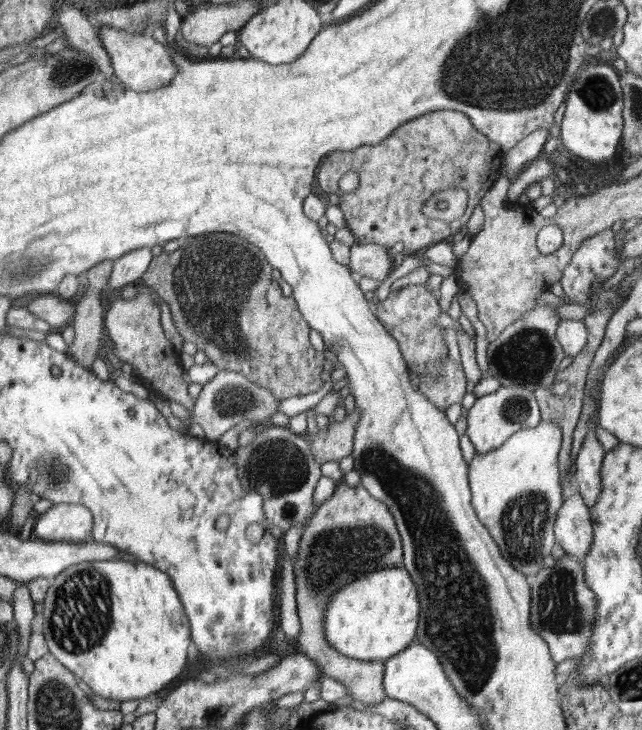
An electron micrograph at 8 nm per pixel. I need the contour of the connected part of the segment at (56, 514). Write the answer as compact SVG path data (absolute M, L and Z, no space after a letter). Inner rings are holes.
M56 503L44 513L39 513L34 534L41 541L59 541L66 543L85 543L91 541L93 535L93 515L86 506L74 503Z

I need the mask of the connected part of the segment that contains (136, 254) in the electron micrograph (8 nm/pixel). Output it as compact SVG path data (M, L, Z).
M142 248L126 253L124 257L117 258L108 277L106 288L118 290L130 282L139 282L144 272L152 267L154 257L150 248Z

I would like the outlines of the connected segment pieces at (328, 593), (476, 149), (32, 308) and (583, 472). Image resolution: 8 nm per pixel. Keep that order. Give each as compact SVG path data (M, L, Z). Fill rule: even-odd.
M342 480L304 528L297 561L293 565L300 621L296 643L298 652L318 664L322 677L341 681L342 686L346 686L346 692L366 706L380 704L387 698L384 685L385 662L358 661L347 658L330 647L325 634L326 612L331 598L342 586L348 586L356 578L382 568L398 569L398 564L402 564L400 538L396 520L385 503L374 498L361 484L349 486Z
M442 110L426 113L398 128L386 140L376 145L362 145L351 151L334 151L322 162L318 170L318 184L326 195L336 193L340 197L339 207L344 212L348 228L360 244L378 243L387 248L402 242L404 248L413 252L419 248L451 241L459 232L466 232L467 222L474 218L474 210L482 206L482 197L494 186L494 181L503 176L506 151L498 143L489 139L472 123L469 115L456 110ZM347 172L356 172L360 177L359 185L351 192L342 192L338 186L340 179ZM464 189L468 193L467 207L457 221L443 221L422 214L422 205L441 190Z
M44 293L32 300L27 310L37 318L44 319L51 327L58 328L71 324L75 316L75 305L56 293Z
M588 429L576 458L576 484L578 484L580 496L590 510L600 497L600 487L602 487L600 469L602 469L604 455L606 452L598 441L596 433Z

